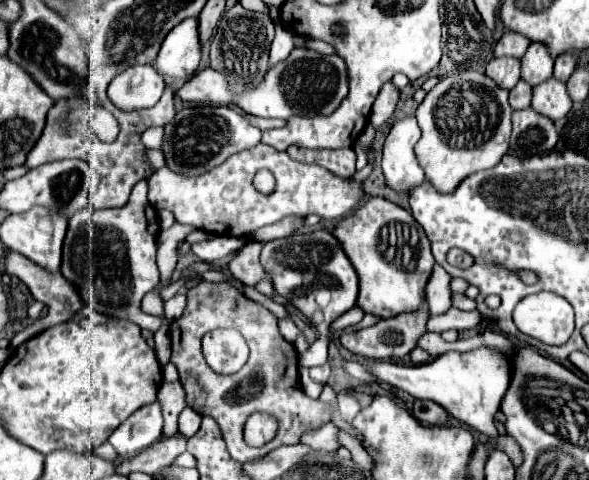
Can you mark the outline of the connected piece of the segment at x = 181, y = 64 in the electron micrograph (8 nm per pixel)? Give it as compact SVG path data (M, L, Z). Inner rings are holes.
M197 18L177 24L161 44L161 50L153 62L153 68L165 80L189 80L201 58L197 42Z

